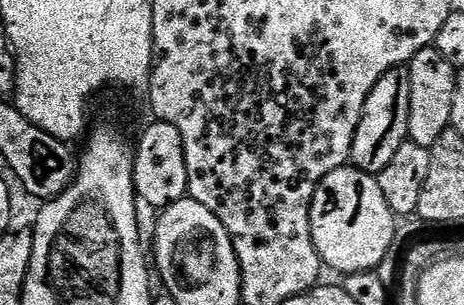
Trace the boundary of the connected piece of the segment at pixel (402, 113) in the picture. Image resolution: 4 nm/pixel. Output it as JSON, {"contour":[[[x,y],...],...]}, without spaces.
{"contour":[[[406,68],[391,69],[373,87],[369,99],[363,108],[361,123],[357,127],[357,135],[353,139],[350,164],[356,169],[377,175],[385,171],[385,167],[396,153],[397,147],[408,140],[409,127],[409,75]]]}

